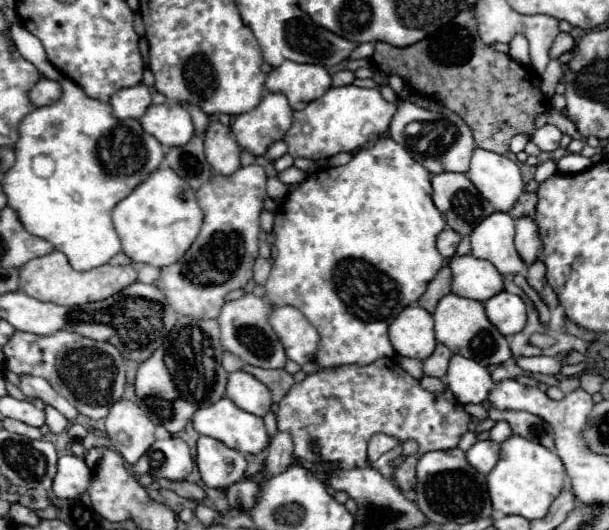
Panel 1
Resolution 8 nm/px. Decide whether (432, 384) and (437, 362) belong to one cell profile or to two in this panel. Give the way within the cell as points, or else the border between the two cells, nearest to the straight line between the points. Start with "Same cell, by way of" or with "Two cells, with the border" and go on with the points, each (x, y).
Two cells, with the border (423, 376), (443, 378)

